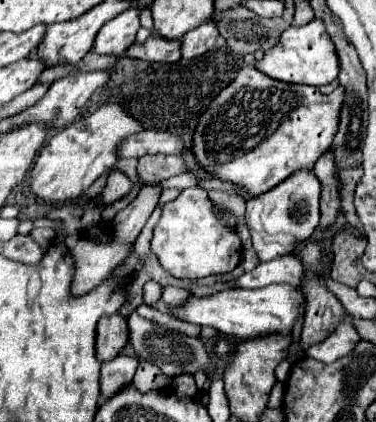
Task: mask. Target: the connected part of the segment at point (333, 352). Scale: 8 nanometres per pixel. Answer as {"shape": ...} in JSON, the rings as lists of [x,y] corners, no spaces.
{"shape":[[[341,323],[325,341],[311,345],[309,349],[305,349],[307,357],[319,361],[319,363],[333,363],[341,357],[345,357],[347,353],[351,353],[355,349],[355,345],[359,343],[359,335],[355,331],[355,327],[351,323]]]}

